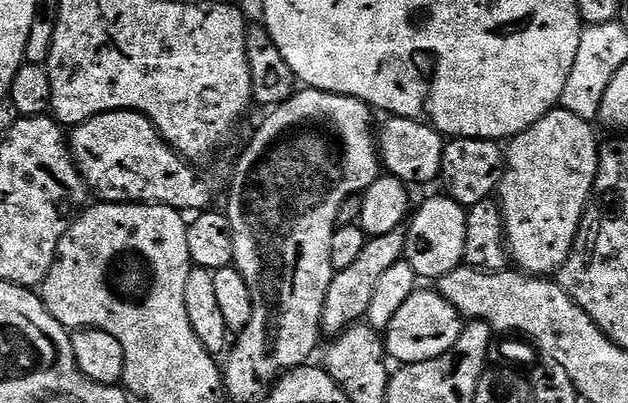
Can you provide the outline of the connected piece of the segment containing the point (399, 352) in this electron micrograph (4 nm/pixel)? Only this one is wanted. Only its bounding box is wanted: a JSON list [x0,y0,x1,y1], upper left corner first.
[384,287,464,366]

